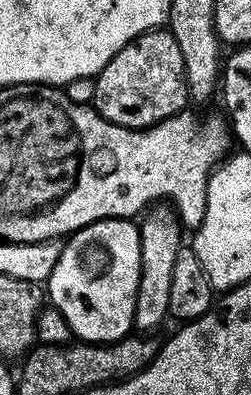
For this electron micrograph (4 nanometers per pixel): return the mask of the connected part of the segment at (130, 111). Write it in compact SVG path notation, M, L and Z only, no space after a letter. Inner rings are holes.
M167 28L151 29L148 33L138 35L133 41L128 41L126 47L122 47L122 51L118 51L116 55L104 67L99 74L94 78L94 99L91 106L97 109L106 120L110 123L118 123L127 129L148 129L152 125L158 124L162 119L170 119L176 113L185 112L186 106L189 104L190 98L188 95L188 84L186 83L186 63L182 63L182 50L178 47L178 39L174 39L174 35L168 32Z

